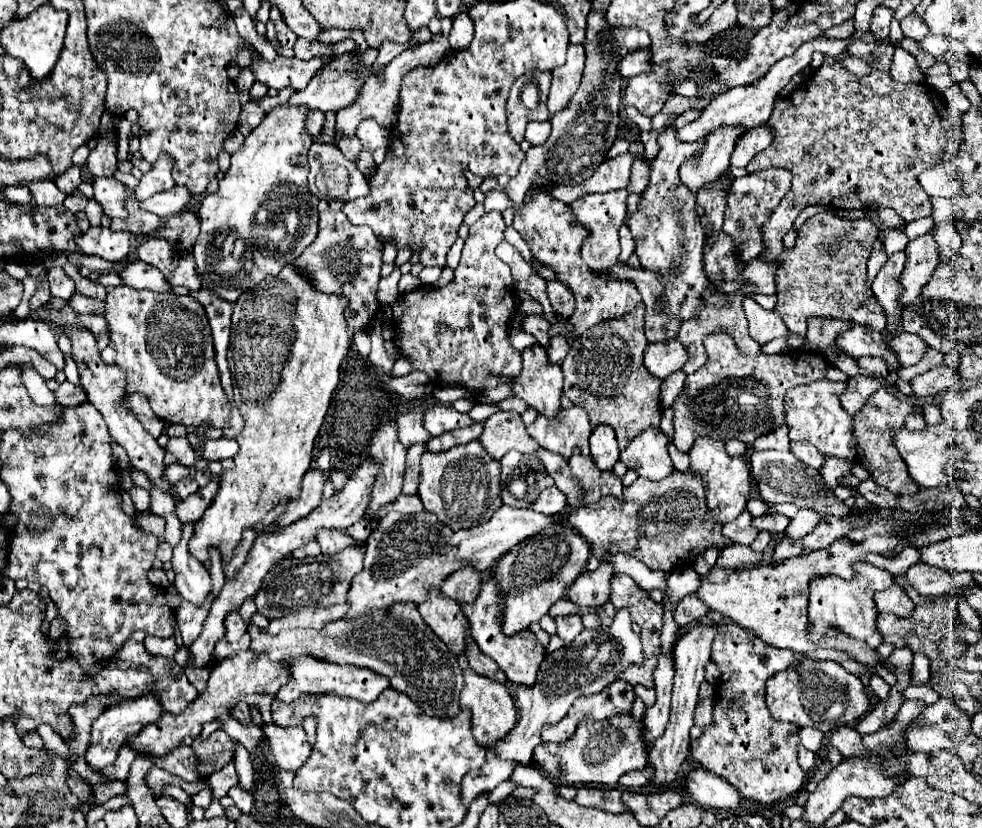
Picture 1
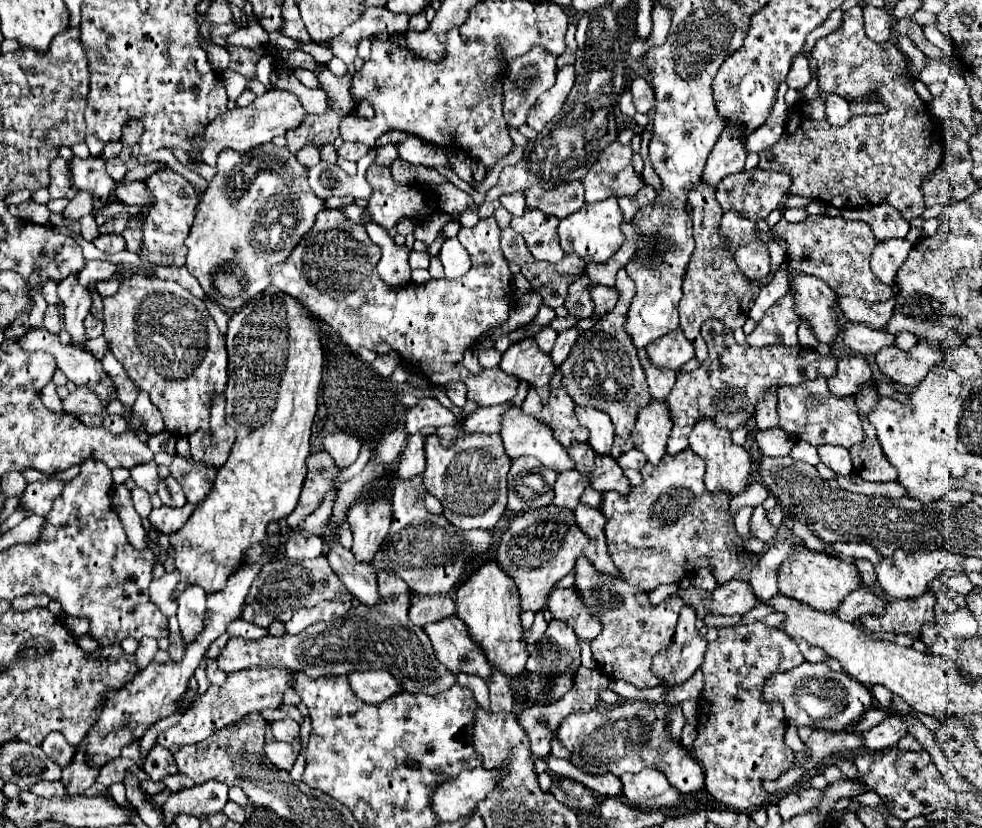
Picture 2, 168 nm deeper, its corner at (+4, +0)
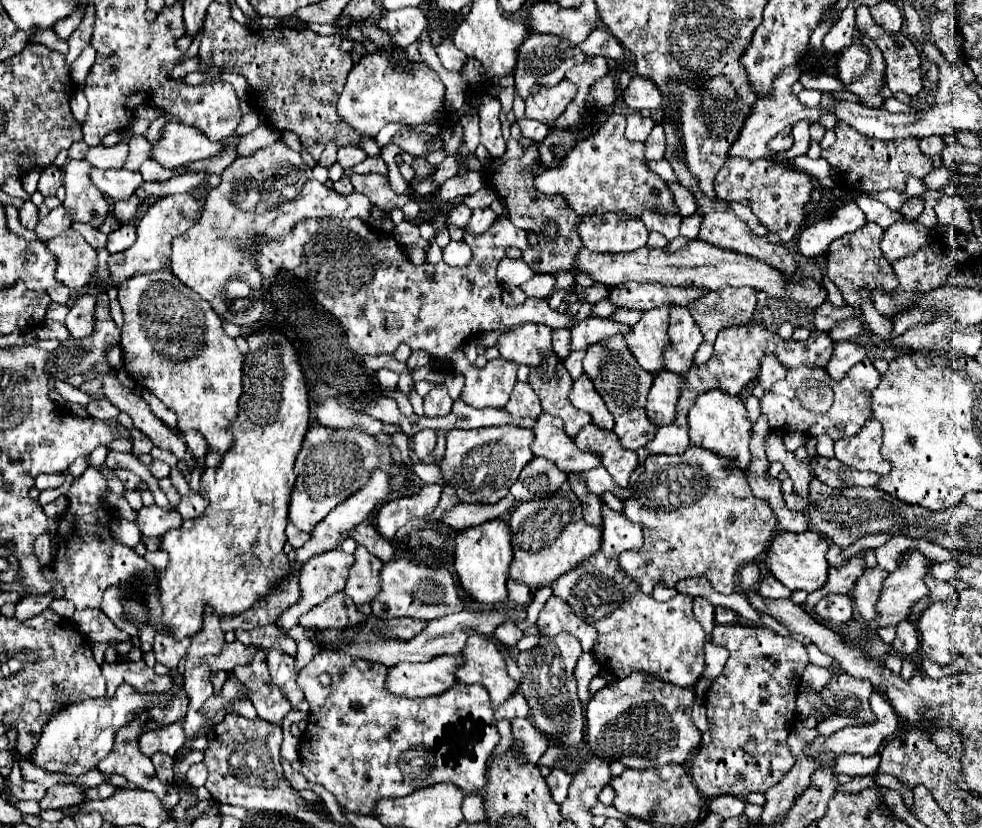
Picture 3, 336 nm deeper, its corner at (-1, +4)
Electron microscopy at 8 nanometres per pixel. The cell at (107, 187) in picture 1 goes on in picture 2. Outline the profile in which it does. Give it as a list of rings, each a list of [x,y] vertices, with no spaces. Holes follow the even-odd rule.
[[[77,192],[77,196],[69,202],[69,206],[65,208],[63,214],[69,220],[79,220],[79,218],[91,214],[93,206],[95,206],[95,200],[91,200],[91,192]]]

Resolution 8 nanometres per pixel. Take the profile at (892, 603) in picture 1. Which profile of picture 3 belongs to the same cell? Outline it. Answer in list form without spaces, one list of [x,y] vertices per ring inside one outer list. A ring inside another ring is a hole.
[[[846,594],[824,596],[814,608],[812,614],[824,622],[846,624],[852,618],[852,600]]]

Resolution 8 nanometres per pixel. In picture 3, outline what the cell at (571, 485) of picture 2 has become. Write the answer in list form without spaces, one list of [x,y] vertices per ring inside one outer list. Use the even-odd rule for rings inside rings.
[[[604,466],[594,468],[594,470],[588,470],[584,476],[586,476],[588,490],[594,492],[596,496],[602,496],[604,492],[612,492],[616,498],[626,500],[626,488],[620,488],[620,486],[610,478],[610,474],[606,472]]]

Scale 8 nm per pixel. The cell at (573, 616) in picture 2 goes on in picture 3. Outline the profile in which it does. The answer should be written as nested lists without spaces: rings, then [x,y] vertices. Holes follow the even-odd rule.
[[[552,596],[546,602],[546,606],[538,616],[536,626],[540,636],[556,636],[560,632],[568,632],[570,636],[576,636],[582,644],[582,652],[590,652],[598,636],[594,628],[590,628],[582,618],[572,614],[572,608],[556,596]]]

